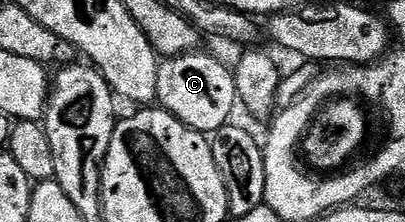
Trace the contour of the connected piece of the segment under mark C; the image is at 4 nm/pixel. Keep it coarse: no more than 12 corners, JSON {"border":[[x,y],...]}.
{"border":[[191,53],[158,69],[157,102],[193,131],[227,126],[234,72]]}

